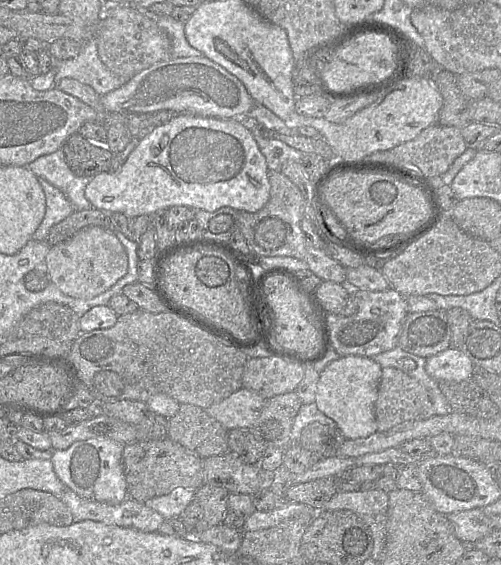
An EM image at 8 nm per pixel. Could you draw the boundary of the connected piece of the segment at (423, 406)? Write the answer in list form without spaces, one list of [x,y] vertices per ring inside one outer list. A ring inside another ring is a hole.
[[[394,367],[382,368],[375,402],[377,431],[385,432],[405,421],[427,419],[434,415],[434,408],[427,388],[403,370]]]

